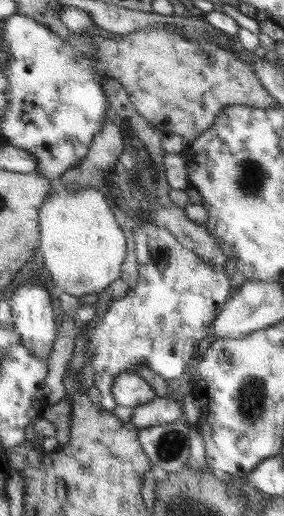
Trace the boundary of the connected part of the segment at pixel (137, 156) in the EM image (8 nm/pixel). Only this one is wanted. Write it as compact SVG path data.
M110 77L101 78L100 86L107 98L109 111L102 129L93 137L89 150L77 166L67 169L59 177L56 184L67 193L75 193L80 189L96 189L107 200L126 236L126 255L121 265L120 278L127 283L129 289L135 288L139 278L138 262L135 256L133 227L141 223L155 223L167 229L175 240L187 250L197 254L203 262L209 262L213 268L224 268L227 256L219 250L219 244L213 234L207 232L204 225L199 225L185 216L184 208L171 202L165 168L165 151L161 147L162 133L149 125L127 101L128 95L122 85Z

